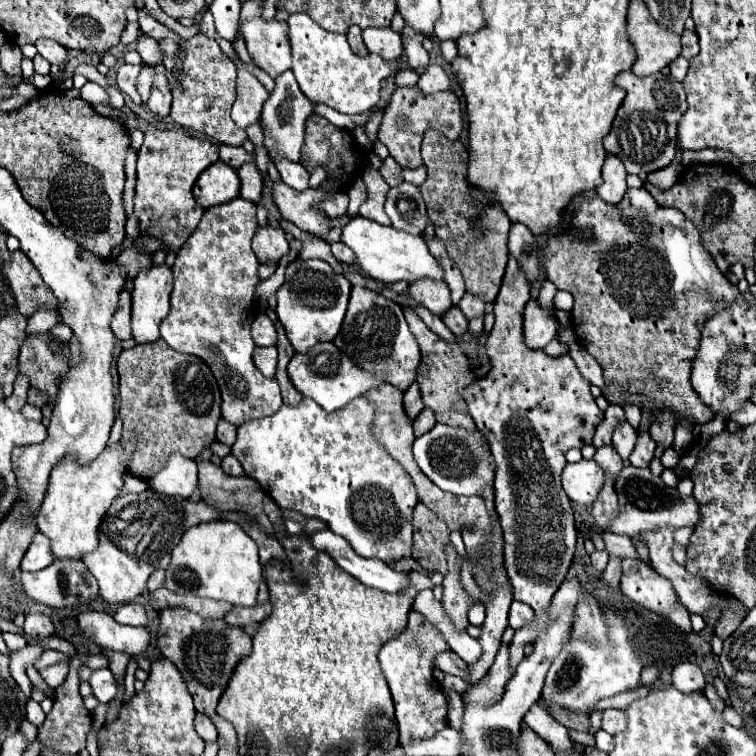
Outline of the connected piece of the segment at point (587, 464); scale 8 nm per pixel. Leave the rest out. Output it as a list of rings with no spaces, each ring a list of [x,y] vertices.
[[[581,460],[577,464],[567,464],[561,480],[571,502],[589,506],[603,486],[605,476],[595,460]]]

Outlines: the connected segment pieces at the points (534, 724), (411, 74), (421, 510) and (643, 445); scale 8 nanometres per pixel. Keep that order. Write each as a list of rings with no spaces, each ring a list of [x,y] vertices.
[[[535,702],[535,704],[531,706],[531,710],[525,714],[523,722],[525,722],[533,732],[537,732],[543,740],[547,740],[547,742],[551,744],[551,748],[555,748],[555,750],[565,752],[565,750],[569,750],[569,748],[573,746],[573,742],[571,742],[571,738],[569,738],[569,730],[567,730],[563,724],[559,724],[559,722],[543,708],[543,704],[539,704],[539,702]]]
[[[411,68],[409,70],[397,70],[397,74],[395,74],[397,86],[413,86],[413,84],[417,84],[417,80],[419,80],[419,74]]]
[[[423,502],[415,506],[415,560],[429,572],[447,574],[447,560],[443,548],[449,542],[449,528],[437,512],[427,508]]]
[[[639,432],[637,436],[637,444],[629,456],[629,462],[633,466],[639,466],[639,468],[647,468],[651,458],[653,458],[653,452],[655,452],[655,440],[651,438],[649,432]]]

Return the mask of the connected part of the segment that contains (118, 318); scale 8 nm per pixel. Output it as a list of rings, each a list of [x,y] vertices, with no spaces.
[[[125,290],[119,294],[119,308],[115,312],[115,320],[111,320],[111,330],[117,340],[129,340],[131,334],[131,294]]]

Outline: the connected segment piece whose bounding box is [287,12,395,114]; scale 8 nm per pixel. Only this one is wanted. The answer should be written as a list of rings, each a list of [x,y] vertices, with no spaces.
[[[305,12],[289,16],[289,40],[293,54],[293,74],[299,88],[313,104],[325,104],[341,114],[363,114],[379,104],[381,80],[395,74],[395,68],[379,54],[359,56],[351,50],[345,34],[321,28]]]

